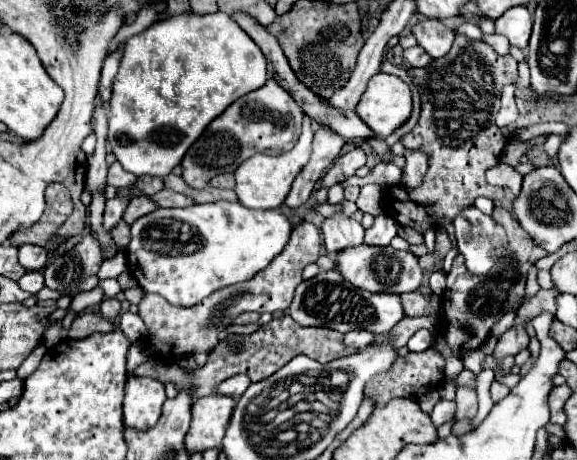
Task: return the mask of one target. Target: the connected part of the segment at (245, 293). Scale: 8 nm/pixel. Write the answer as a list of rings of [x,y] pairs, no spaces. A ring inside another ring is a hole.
[[[300,221],[298,225],[294,225],[286,249],[282,249],[282,253],[274,257],[274,261],[266,269],[256,273],[250,281],[222,287],[214,291],[210,297],[206,297],[202,303],[186,309],[170,305],[160,295],[146,293],[138,305],[138,315],[142,317],[148,329],[148,341],[152,351],[166,361],[176,361],[180,357],[196,353],[210,353],[220,343],[220,333],[226,331],[240,313],[286,311],[294,297],[296,285],[302,281],[302,269],[308,263],[314,263],[318,257],[320,257],[320,231],[316,229],[314,223]]]

